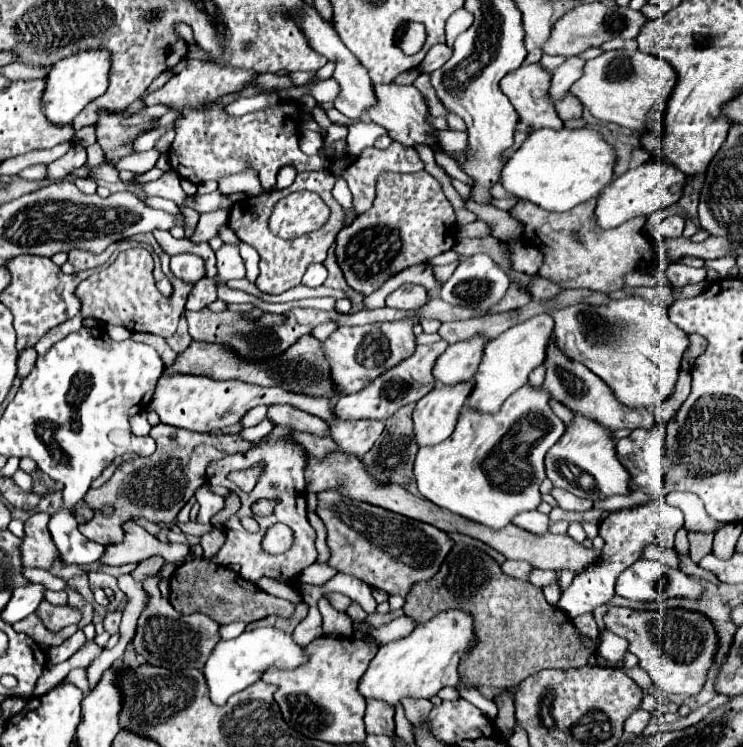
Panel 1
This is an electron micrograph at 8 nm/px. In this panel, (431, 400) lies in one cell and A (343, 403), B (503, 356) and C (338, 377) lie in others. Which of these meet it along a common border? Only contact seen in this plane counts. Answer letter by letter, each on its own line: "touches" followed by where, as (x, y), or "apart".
A: touches (427, 393)
B: touches (471, 392)
C: apart

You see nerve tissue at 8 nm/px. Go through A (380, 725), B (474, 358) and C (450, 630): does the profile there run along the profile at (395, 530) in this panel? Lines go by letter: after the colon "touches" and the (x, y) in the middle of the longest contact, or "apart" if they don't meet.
A: apart
B: apart
C: apart

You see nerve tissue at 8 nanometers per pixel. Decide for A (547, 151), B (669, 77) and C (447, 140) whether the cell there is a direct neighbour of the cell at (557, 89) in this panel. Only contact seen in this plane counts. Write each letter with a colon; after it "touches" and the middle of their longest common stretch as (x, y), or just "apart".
A: apart
B: touches (579, 77)
C: apart

